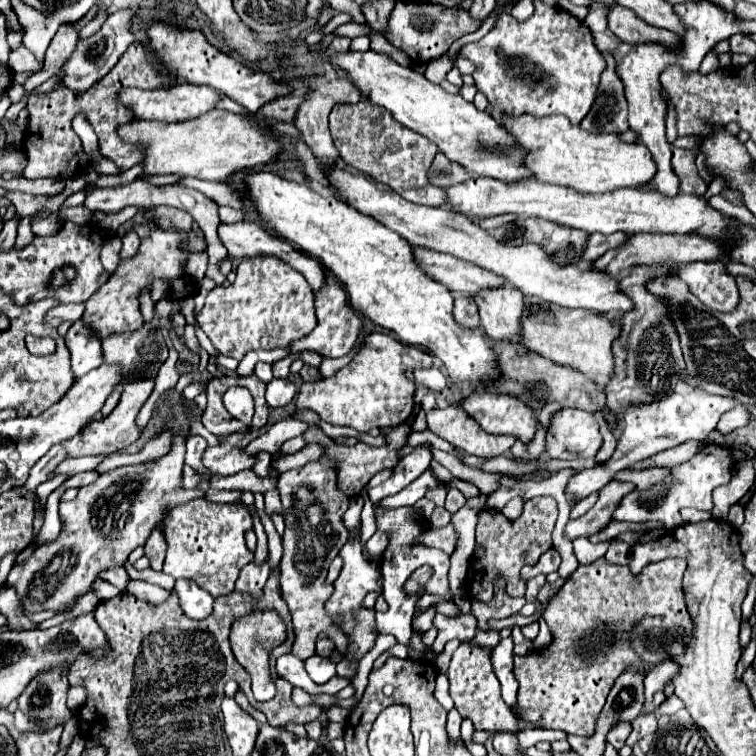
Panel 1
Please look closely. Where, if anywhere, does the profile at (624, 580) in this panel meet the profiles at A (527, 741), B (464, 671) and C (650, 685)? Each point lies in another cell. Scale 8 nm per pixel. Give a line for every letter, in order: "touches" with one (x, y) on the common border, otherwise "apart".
A: touches (545, 728)
B: touches (514, 715)
C: touches (657, 663)

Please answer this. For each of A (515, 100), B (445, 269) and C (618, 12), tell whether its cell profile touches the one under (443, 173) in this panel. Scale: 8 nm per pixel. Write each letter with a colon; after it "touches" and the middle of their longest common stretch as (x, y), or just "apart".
A: apart
B: apart
C: apart

